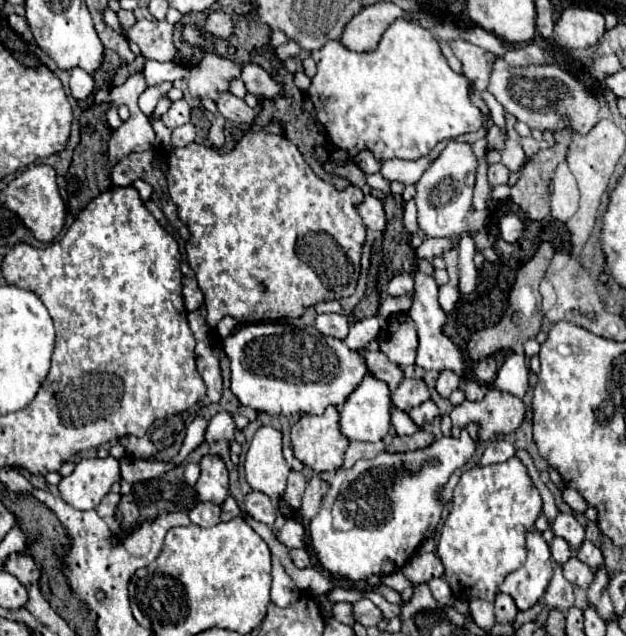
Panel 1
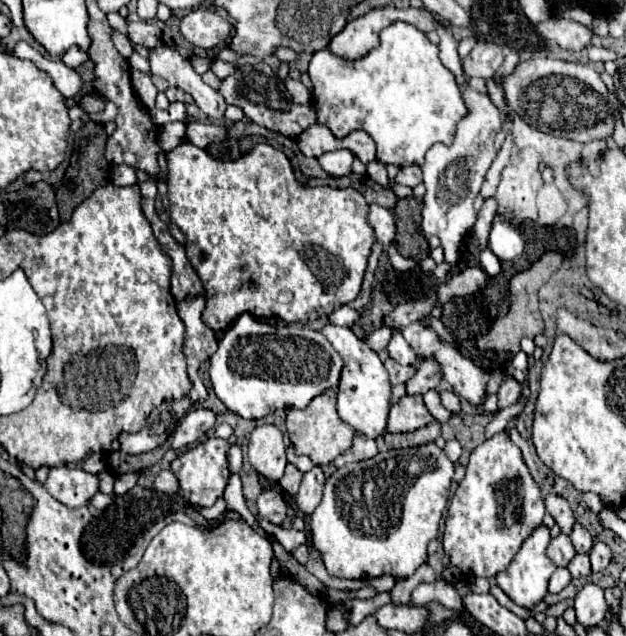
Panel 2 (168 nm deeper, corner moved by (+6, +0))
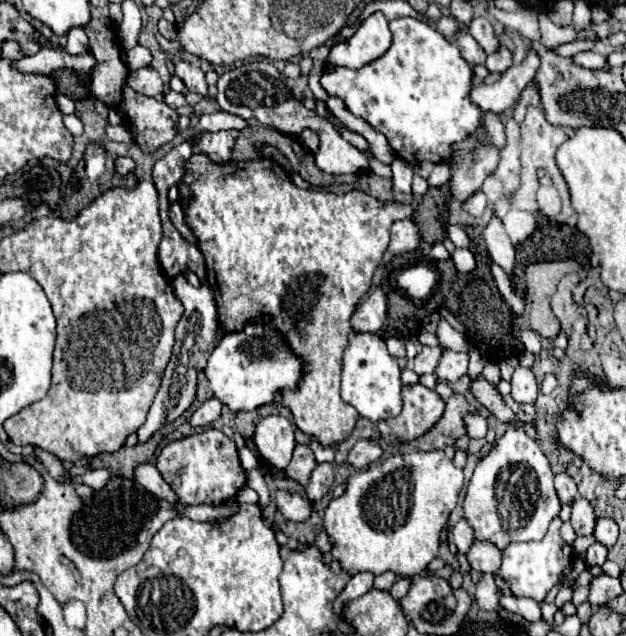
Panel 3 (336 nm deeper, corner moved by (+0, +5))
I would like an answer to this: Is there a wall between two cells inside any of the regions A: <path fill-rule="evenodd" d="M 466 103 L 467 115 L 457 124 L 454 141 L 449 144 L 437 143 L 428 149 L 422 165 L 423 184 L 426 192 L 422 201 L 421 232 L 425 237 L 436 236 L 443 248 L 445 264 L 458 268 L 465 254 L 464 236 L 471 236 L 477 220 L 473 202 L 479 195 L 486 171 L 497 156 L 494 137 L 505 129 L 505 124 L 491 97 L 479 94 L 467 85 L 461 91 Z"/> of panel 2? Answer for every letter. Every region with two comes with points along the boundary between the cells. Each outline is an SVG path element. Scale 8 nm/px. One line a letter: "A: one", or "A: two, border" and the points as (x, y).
A: one

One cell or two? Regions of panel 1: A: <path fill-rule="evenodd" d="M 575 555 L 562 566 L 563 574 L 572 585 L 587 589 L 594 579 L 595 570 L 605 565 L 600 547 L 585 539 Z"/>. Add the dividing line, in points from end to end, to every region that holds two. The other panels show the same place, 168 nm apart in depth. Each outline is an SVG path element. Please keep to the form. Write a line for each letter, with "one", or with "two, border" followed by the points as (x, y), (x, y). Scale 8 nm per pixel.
A: two, border (575, 554), (585, 563), (594, 571)

